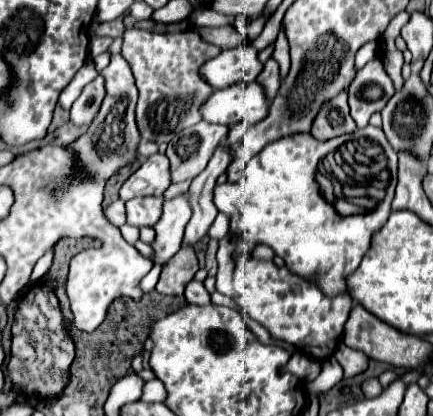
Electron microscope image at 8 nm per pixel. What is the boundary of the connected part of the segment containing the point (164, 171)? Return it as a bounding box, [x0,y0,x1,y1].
[120,154,170,200]

